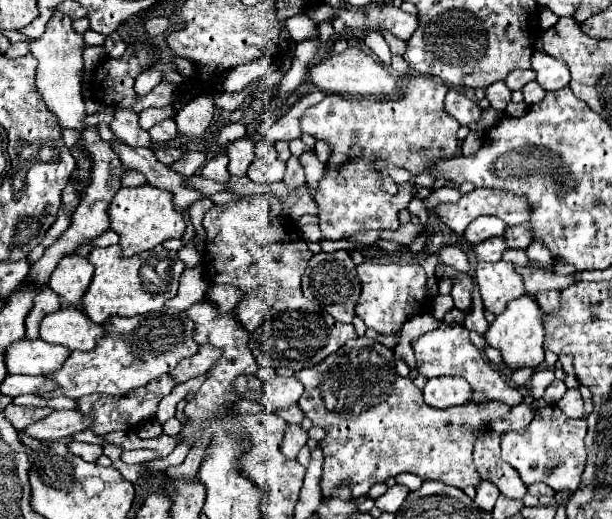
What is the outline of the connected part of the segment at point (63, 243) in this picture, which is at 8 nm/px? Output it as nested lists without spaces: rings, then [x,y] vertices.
[[[87,127],[83,131],[83,145],[87,149],[87,153],[93,157],[93,177],[91,177],[91,183],[89,183],[89,189],[85,189],[85,197],[81,199],[79,207],[75,209],[73,213],[73,219],[71,219],[71,225],[69,229],[51,245],[47,247],[45,255],[41,259],[37,259],[35,263],[31,263],[31,269],[29,269],[29,275],[23,283],[35,283],[35,285],[45,285],[51,271],[57,267],[57,263],[73,253],[77,247],[97,239],[101,233],[107,231],[109,227],[109,217],[107,217],[107,207],[109,207],[109,201],[113,199],[113,195],[123,187],[121,183],[121,177],[123,173],[127,171],[127,167],[121,163],[121,159],[117,157],[117,153],[113,151],[113,147],[107,143],[107,141],[101,141],[99,139],[99,133],[97,133],[97,127]]]

